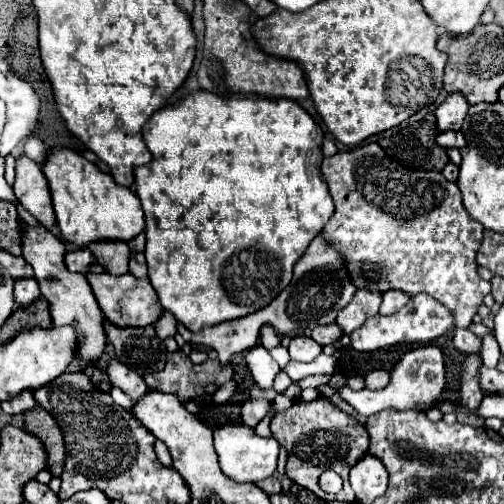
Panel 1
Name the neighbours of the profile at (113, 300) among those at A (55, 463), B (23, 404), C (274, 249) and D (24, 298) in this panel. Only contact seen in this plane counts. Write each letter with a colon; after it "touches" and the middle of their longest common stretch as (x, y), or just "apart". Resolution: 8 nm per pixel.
A: apart
B: apart
C: touches (155, 293)
D: apart

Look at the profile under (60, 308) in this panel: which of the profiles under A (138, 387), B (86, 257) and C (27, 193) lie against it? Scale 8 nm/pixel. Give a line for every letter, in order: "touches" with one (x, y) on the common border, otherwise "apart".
A: touches (108, 377)
B: touches (69, 269)
C: touches (44, 226)

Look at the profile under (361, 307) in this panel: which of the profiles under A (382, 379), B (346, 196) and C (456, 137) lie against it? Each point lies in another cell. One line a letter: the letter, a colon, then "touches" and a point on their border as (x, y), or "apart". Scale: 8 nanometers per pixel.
A: apart
B: touches (369, 290)
C: apart

